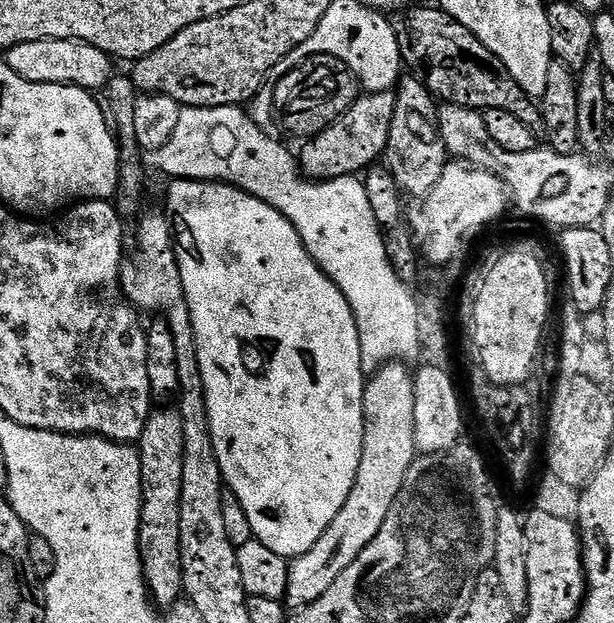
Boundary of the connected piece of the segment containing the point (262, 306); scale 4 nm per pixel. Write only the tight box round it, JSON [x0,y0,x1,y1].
[167,179,366,558]

